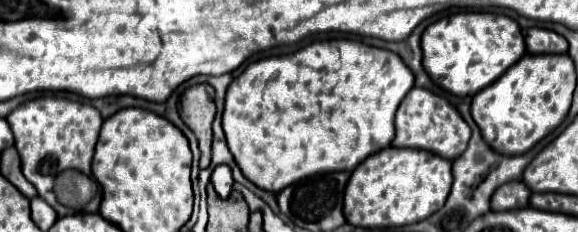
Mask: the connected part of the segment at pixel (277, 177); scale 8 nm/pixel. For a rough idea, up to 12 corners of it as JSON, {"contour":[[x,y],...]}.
{"contour":[[351,39],[253,61],[229,151],[273,193],[391,145],[415,75]]}

